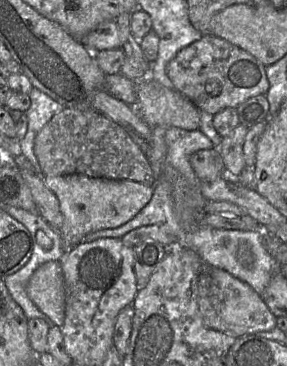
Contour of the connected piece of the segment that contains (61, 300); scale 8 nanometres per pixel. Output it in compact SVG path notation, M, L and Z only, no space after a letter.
M60 262L40 265L29 278L26 292L36 307L61 328L65 319L65 285Z

